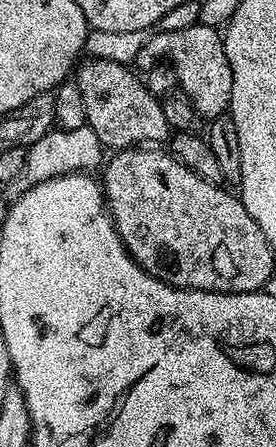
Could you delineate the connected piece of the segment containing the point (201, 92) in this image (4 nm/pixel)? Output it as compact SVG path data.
M192 22L180 32L158 32L148 35L145 46L141 46L137 54L134 67L144 70L153 67L158 60L168 60L183 75L181 91L193 102L200 117L214 118L226 113L230 109L233 94L233 70L225 54L220 29Z

